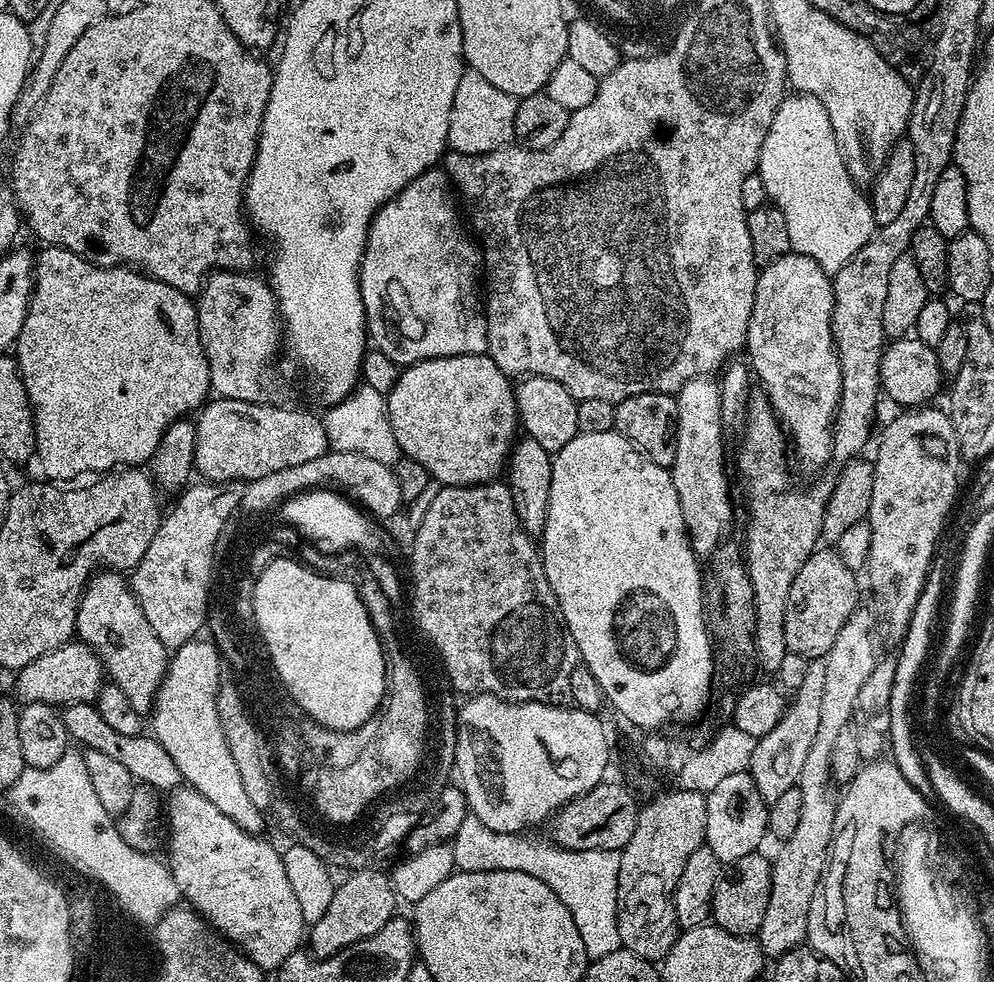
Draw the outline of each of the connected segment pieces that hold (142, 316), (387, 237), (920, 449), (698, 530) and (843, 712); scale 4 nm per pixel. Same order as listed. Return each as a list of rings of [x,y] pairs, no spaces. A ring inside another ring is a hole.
[[[44,246],[41,247],[39,256],[35,257],[36,262],[36,274],[34,277],[34,283],[32,286],[32,301],[28,304],[28,313],[26,318],[22,322],[22,330],[18,334],[14,345],[14,355],[16,358],[16,365],[20,368],[20,377],[24,379],[24,385],[26,386],[26,394],[30,398],[32,403],[32,413],[36,419],[36,456],[40,464],[44,467],[44,472],[49,481],[52,482],[72,482],[75,476],[84,476],[87,472],[96,472],[92,474],[107,474],[117,466],[144,466],[151,461],[152,456],[158,450],[158,446],[162,442],[162,434],[168,429],[175,420],[183,420],[191,417],[193,413],[197,411],[209,399],[210,389],[212,383],[210,382],[210,370],[208,369],[208,363],[206,362],[206,354],[202,350],[202,342],[200,341],[200,335],[198,334],[198,322],[196,321],[196,305],[185,293],[180,292],[174,286],[170,286],[166,282],[161,280],[155,280],[153,276],[145,274],[143,271],[137,270],[132,266],[117,266],[115,268],[100,268],[92,261],[82,258],[78,254],[74,254],[68,248],[61,248],[59,246]]]
[[[440,166],[429,168],[414,178],[393,200],[387,200],[376,209],[360,263],[360,293],[366,332],[371,343],[372,340],[376,343],[373,344],[375,351],[386,354],[386,358],[394,358],[398,365],[407,366],[443,356],[487,353],[486,318],[482,307],[482,252],[466,228],[464,233],[463,227],[454,185]]]
[[[912,406],[901,416],[896,416],[884,428],[880,445],[874,455],[874,498],[870,498],[870,510],[866,521],[868,528],[868,584],[876,599],[875,615],[878,628],[888,640],[903,641],[914,606],[922,594],[922,586],[928,571],[934,566],[932,555],[950,518],[934,514],[934,464],[940,464],[940,448],[944,448],[944,419],[947,411],[933,406]]]
[[[699,376],[675,393],[678,406],[678,438],[676,453],[670,469],[674,490],[678,490],[678,502],[682,506],[682,518],[688,528],[688,538],[697,557],[705,558],[720,548],[720,543],[732,528],[732,500],[728,497],[728,472],[724,469],[724,415],[720,401],[720,385],[715,379]]]
[[[864,606],[857,607],[850,614],[846,626],[838,630],[838,638],[834,638],[834,646],[822,659],[826,662],[826,690],[822,693],[822,714],[818,721],[818,732],[814,734],[814,742],[810,745],[810,754],[806,754],[806,763],[802,765],[802,774],[798,785],[802,794],[802,819],[794,829],[794,834],[786,838],[777,848],[780,848],[772,860],[772,885],[770,886],[770,903],[766,905],[766,918],[762,918],[762,926],[758,933],[760,949],[764,951],[765,957],[779,958],[792,948],[799,948],[808,939],[808,919],[810,918],[810,902],[814,902],[814,894],[820,886],[820,877],[828,866],[828,858],[832,847],[832,837],[836,835],[834,818],[836,817],[836,806],[838,803],[837,793],[828,791],[828,784],[833,781],[832,767],[830,766],[830,754],[834,751],[834,742],[838,734],[842,734],[849,727],[848,719],[852,712],[857,711],[856,699],[859,688],[870,678],[870,670],[874,670],[878,659],[876,652],[876,640],[872,637],[874,632],[874,616]]]

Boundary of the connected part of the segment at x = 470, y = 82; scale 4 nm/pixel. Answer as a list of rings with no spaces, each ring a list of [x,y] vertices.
[[[465,70],[462,78],[458,78],[458,90],[454,93],[454,106],[450,110],[448,148],[454,152],[479,154],[511,145],[516,134],[514,114],[517,103],[517,97],[506,94],[506,90],[498,90],[498,86],[486,82],[482,74]]]

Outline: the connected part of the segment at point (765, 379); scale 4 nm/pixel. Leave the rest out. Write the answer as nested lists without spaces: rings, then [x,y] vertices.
[[[791,251],[759,269],[754,310],[748,323],[747,352],[751,371],[764,387],[761,388],[763,395],[772,404],[787,439],[791,445],[793,442],[797,450],[795,459],[797,456],[801,466],[808,470],[829,463],[832,457],[832,425],[836,419],[836,409],[840,407],[842,370],[836,342],[832,339],[832,281],[829,273],[818,266],[818,262]]]

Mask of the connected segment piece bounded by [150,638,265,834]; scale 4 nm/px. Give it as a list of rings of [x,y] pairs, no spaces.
[[[188,640],[171,653],[168,672],[164,675],[160,695],[156,697],[150,716],[150,732],[170,754],[170,758],[174,758],[187,787],[218,806],[218,810],[222,810],[222,814],[226,814],[226,818],[230,818],[230,822],[242,830],[260,834],[263,833],[265,813],[254,806],[254,802],[250,802],[250,794],[246,794],[242,774],[238,774],[234,754],[230,754],[230,746],[218,716],[216,699],[221,686],[222,658],[220,662],[216,644],[206,644],[202,640]]]

